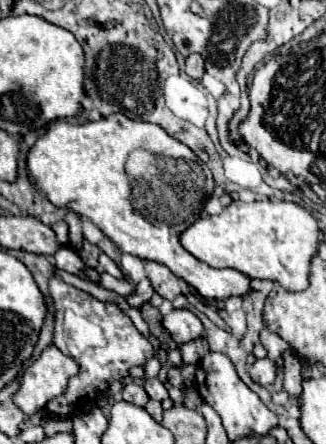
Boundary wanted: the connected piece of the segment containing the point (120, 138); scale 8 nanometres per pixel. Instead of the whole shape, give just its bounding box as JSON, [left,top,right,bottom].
[27,114,251,300]

